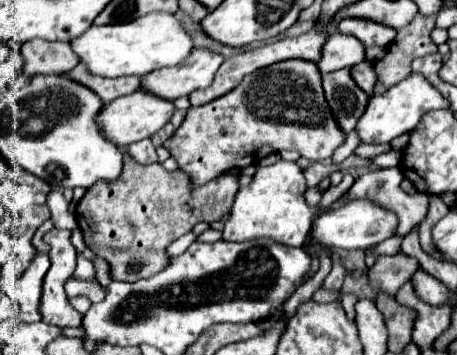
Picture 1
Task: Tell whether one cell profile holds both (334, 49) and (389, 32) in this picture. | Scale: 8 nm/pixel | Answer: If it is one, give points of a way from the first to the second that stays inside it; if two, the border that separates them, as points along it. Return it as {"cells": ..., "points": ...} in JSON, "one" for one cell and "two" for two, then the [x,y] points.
{"cells":"two","points":[[338,32],[354,35],[355,37],[357,37],[357,39],[359,39],[359,41],[361,41],[361,43],[363,43],[363,45],[366,48]]}

